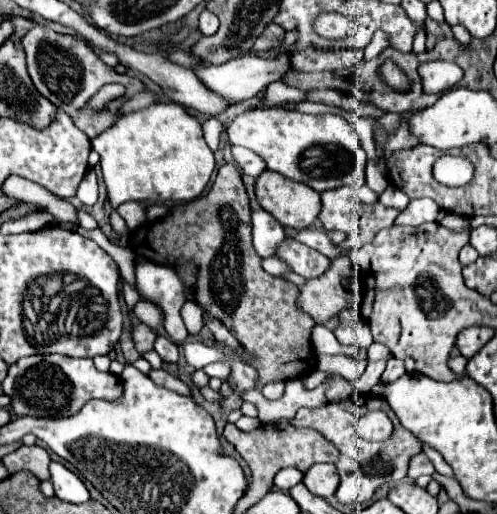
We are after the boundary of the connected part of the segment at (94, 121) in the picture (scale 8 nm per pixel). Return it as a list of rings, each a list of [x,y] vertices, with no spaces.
[[[35,24],[23,36],[21,44],[27,54],[27,70],[29,70],[29,76],[35,84],[35,88],[47,100],[51,100],[59,110],[65,110],[73,118],[75,126],[91,138],[105,132],[117,120],[117,114],[107,114],[107,110],[97,114],[89,104],[101,86],[111,84],[111,82],[121,84],[121,86],[125,86],[125,98],[131,98],[133,94],[143,90],[143,82],[139,78],[119,74],[115,68],[107,66],[95,54],[95,50],[91,46],[87,46],[83,40],[79,40],[71,34],[59,34],[43,24]]]

